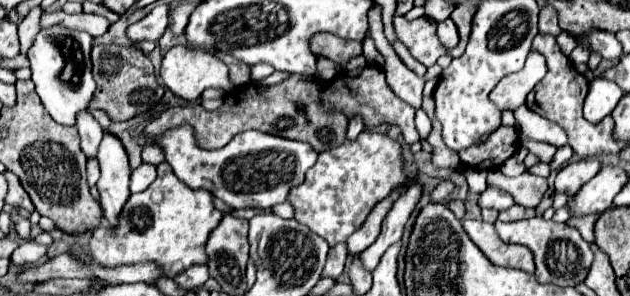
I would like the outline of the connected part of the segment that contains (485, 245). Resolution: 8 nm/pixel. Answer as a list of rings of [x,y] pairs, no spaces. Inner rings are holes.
[[[464,221],[464,231],[468,237],[478,245],[478,249],[494,263],[510,269],[524,269],[526,273],[534,273],[534,259],[532,251],[524,245],[510,245],[504,243],[492,223],[484,221]]]

